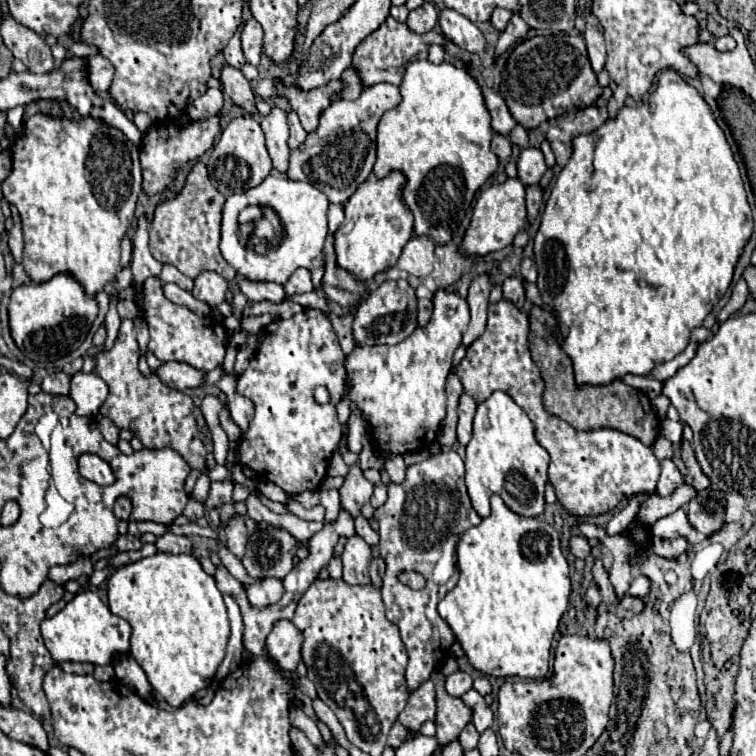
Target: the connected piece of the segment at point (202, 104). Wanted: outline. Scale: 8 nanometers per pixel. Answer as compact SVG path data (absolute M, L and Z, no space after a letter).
M207 89L201 97L197 97L189 107L187 115L189 119L207 119L211 115L217 115L223 107L223 93L221 89Z

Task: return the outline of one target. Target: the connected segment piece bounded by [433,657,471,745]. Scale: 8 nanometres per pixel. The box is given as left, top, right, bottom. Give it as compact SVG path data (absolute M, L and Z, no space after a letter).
M449 657L439 671L433 673L433 683L437 689L437 715L435 715L435 725L437 725L437 741L439 745L447 745L453 739L459 737L461 729L471 721L471 711L467 705L459 699L453 697L445 691L443 679L445 673L453 673L457 669L457 661Z

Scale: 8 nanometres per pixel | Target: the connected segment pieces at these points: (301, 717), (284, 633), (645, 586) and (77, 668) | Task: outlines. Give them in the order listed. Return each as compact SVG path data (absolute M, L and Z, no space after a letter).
M291 709L291 723L293 723L293 727L297 727L299 731L303 731L305 735L307 735L307 739L317 747L317 749L321 749L323 747L323 737L321 737L321 731L319 731L319 727L315 725L315 721L311 719L311 717L307 717L301 709Z
M279 619L267 635L265 649L273 659L279 661L283 669L297 669L301 663L301 643L301 631L289 619Z
M635 577L627 589L627 595L631 597L639 597L639 599L647 599L649 595L649 579L647 577Z
M63 663L61 669L63 669L65 673L79 673L79 675L83 675L83 673L93 673L93 665L91 665L91 663Z

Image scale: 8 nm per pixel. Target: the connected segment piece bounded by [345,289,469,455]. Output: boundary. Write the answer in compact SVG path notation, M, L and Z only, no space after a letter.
M437 289L433 295L433 315L425 327L417 327L407 339L397 345L375 345L375 347L355 347L347 357L345 367L351 381L351 409L361 409L369 421L373 447L379 453L401 453L429 449L437 437L441 421L447 411L445 383L451 371L453 353L461 345L465 327L469 325L469 305L457 291Z

